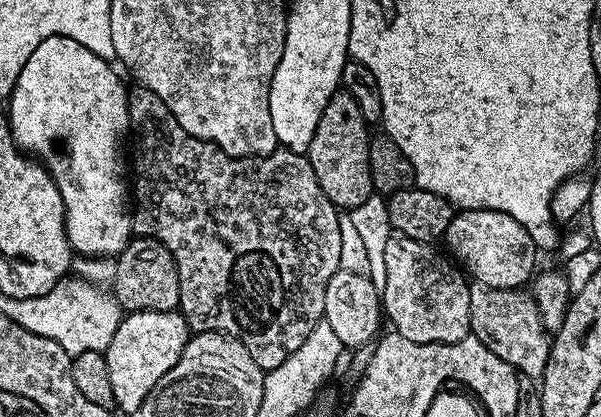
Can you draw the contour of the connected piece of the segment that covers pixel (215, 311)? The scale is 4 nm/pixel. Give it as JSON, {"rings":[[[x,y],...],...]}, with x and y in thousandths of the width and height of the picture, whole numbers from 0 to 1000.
{"rings":[[[223,206],[213,221],[213,283],[216,285],[215,324],[223,336],[223,374],[220,365],[220,556],[223,566],[251,566],[260,571],[286,609],[293,628],[293,647],[300,667],[300,715],[296,739],[318,799],[369,796],[376,806],[391,806],[419,849],[419,868],[433,878],[438,894],[451,892],[479,849],[488,849],[519,801],[527,777],[539,767],[539,695],[546,695],[546,676],[566,647],[566,516],[564,501],[546,484],[546,465],[532,456],[532,436],[526,436],[526,408],[519,408],[516,376],[501,365],[483,365],[468,350],[444,374],[383,374],[344,336],[326,331],[293,293],[286,264],[253,225],[253,216]]]}

